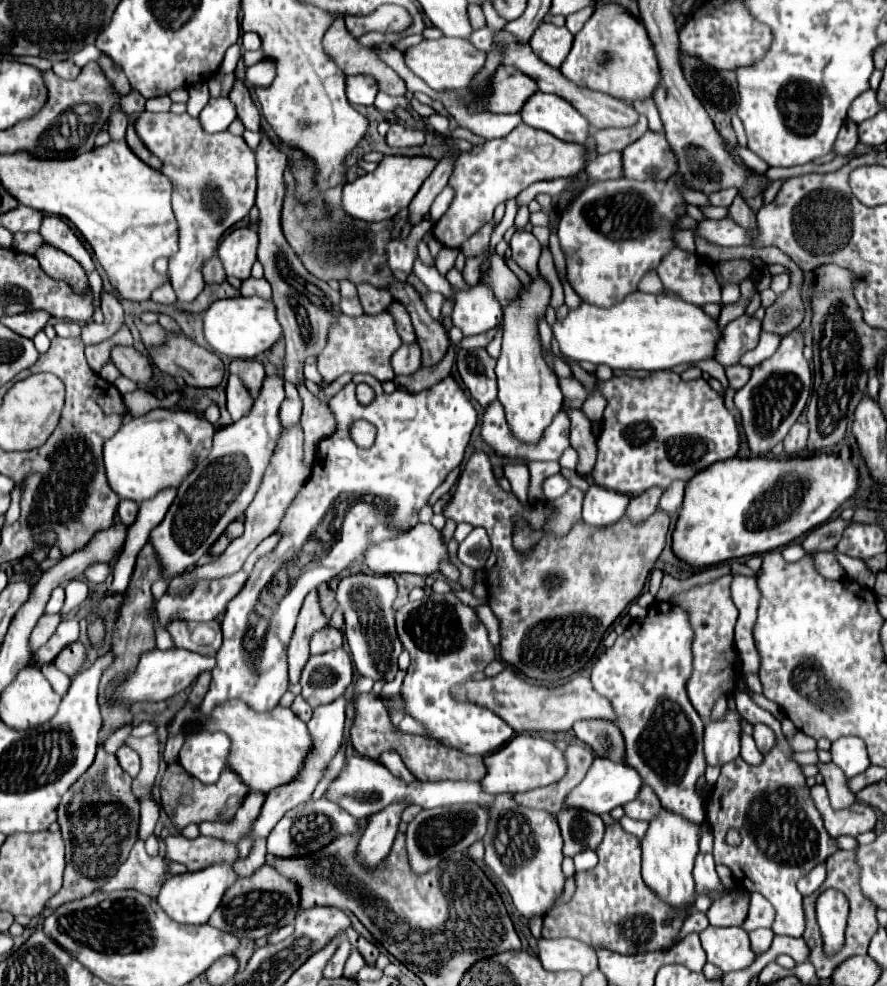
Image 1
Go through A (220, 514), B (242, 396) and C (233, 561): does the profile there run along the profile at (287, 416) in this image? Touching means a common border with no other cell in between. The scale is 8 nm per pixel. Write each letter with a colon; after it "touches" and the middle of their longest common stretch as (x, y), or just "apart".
A: touches (280, 404)
B: apart
C: touches (290, 426)

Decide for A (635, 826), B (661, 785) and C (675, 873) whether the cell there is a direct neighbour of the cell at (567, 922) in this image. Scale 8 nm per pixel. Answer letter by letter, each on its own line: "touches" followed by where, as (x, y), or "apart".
A: touches (629, 831)
B: apart
C: touches (646, 883)

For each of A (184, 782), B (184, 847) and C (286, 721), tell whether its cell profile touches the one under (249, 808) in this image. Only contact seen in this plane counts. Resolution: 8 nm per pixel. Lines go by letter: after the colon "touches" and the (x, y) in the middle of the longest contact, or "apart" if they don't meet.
A: touches (240, 805)
B: touches (218, 838)
C: touches (258, 790)

